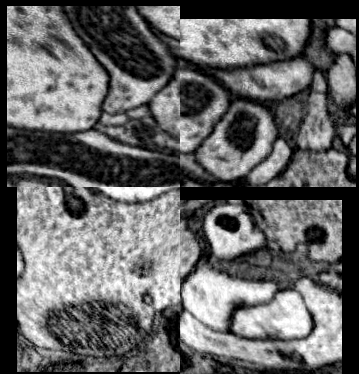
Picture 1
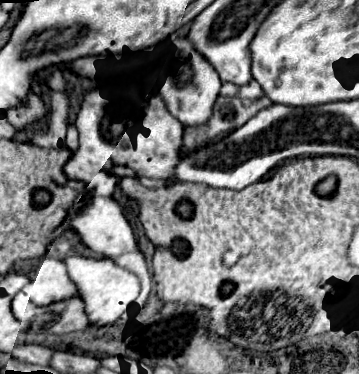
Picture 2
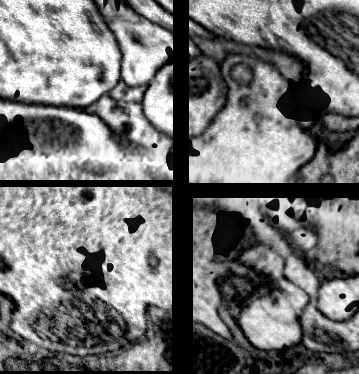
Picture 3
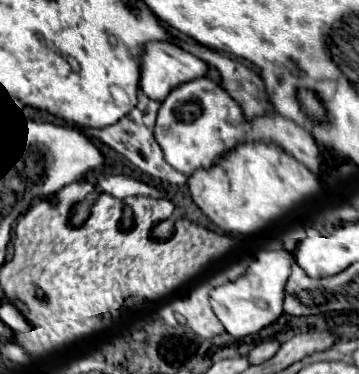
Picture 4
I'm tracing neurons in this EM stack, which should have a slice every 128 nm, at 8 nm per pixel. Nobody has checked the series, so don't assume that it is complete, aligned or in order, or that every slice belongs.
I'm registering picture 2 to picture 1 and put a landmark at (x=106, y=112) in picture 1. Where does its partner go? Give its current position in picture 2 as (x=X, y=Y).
(x=256, y=90)

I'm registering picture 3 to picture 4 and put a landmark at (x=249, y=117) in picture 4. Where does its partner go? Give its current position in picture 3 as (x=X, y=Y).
(x=245, y=99)

